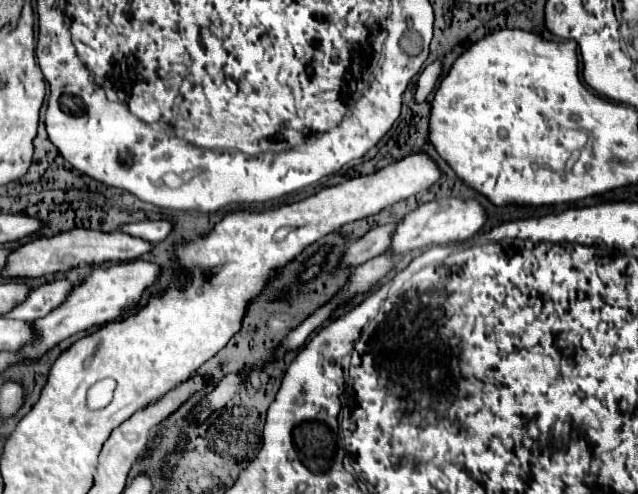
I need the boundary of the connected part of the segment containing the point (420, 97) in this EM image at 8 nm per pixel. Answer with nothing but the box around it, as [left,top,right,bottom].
[414,61,440,103]

